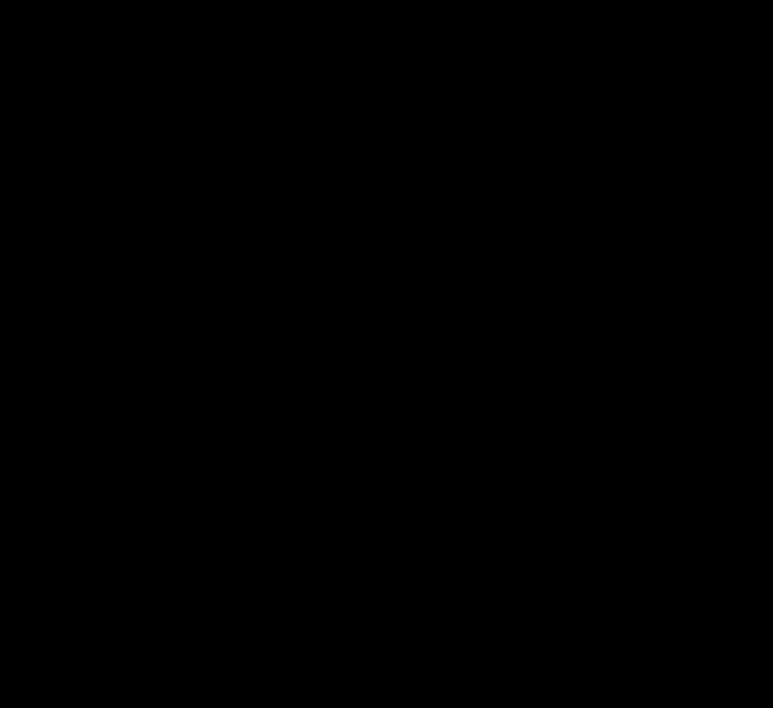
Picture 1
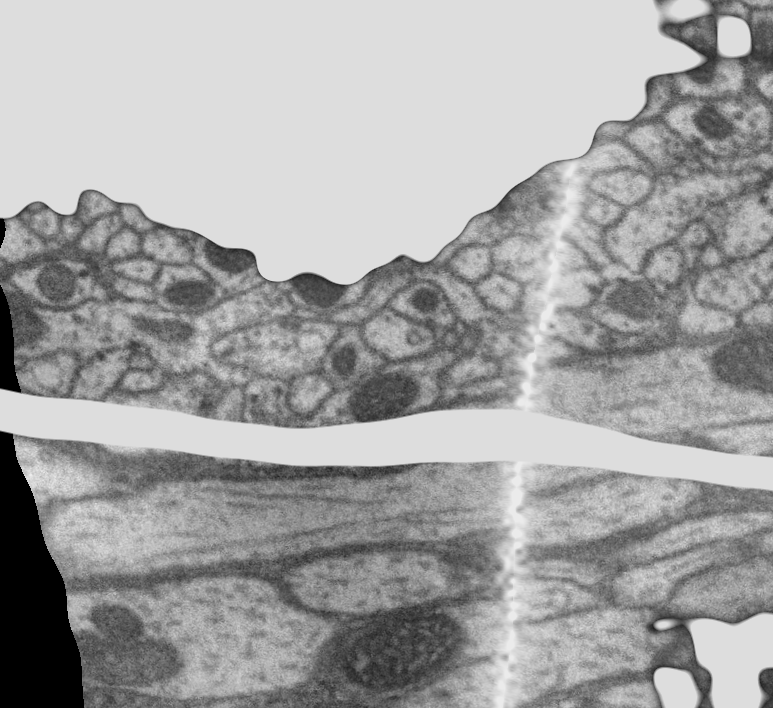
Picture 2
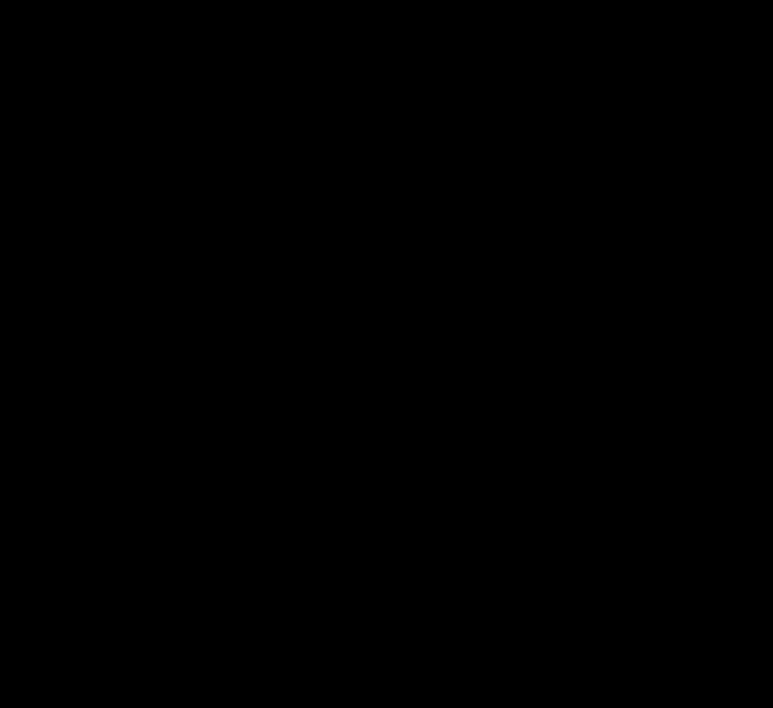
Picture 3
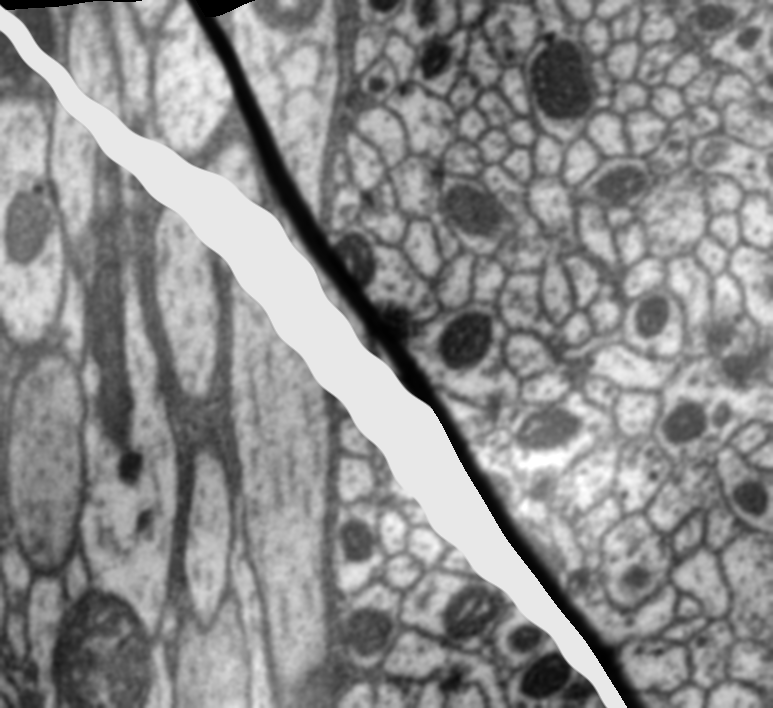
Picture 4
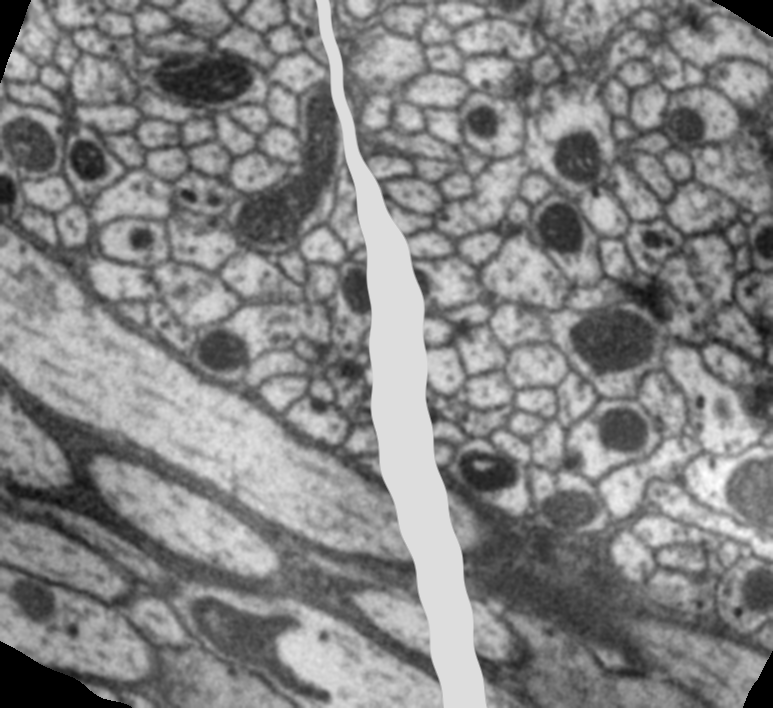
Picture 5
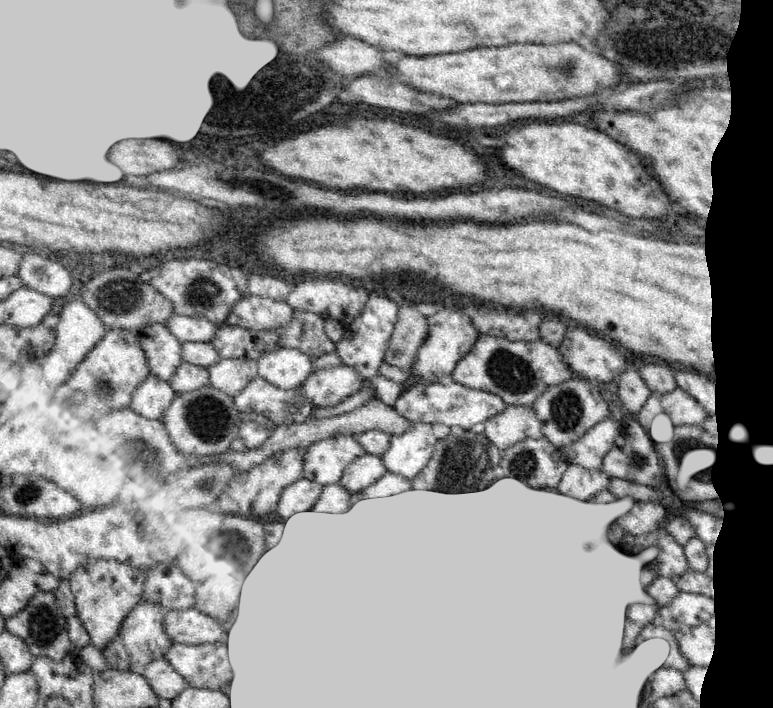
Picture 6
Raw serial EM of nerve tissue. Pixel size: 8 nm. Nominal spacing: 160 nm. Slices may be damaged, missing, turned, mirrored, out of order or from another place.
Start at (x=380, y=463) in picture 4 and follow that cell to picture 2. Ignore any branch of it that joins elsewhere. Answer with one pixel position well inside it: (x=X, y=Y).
(x=518, y=257)

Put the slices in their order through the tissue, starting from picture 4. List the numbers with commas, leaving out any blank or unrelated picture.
4, 5, 6, 2

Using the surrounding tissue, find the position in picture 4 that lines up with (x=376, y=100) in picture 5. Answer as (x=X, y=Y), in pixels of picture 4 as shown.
(x=640, y=220)

